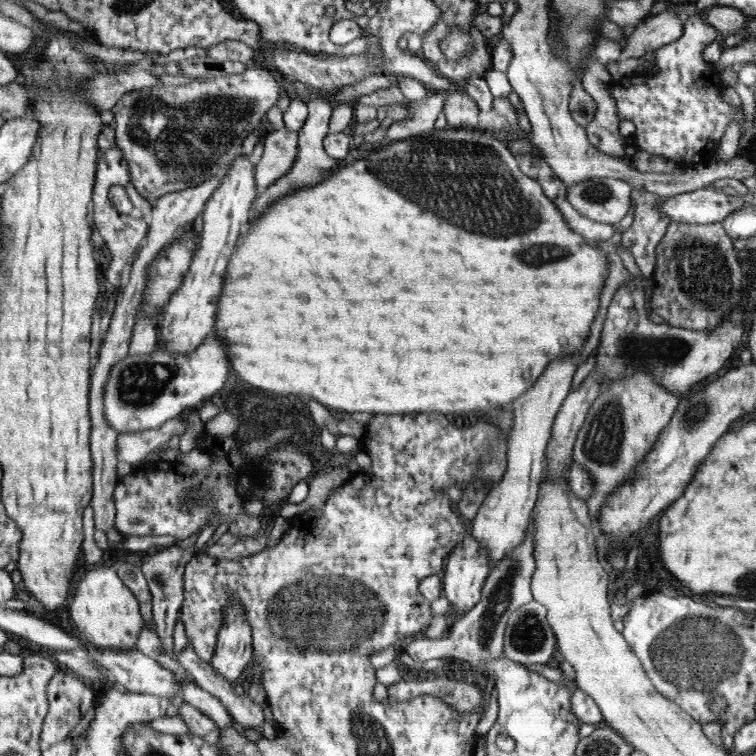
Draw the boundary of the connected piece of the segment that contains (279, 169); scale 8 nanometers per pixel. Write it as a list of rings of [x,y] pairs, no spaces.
[[[283,127],[268,130],[264,138],[264,152],[254,168],[254,179],[258,186],[270,187],[290,172],[298,156],[298,131]]]

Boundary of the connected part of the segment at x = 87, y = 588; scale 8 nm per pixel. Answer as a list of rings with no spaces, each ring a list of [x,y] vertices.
[[[101,567],[89,571],[72,592],[68,604],[74,624],[80,634],[102,650],[137,650],[136,642],[144,626],[138,599],[128,590],[118,573],[112,567]]]

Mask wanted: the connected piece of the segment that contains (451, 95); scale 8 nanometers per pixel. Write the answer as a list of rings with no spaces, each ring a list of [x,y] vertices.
[[[454,88],[442,94],[441,111],[447,120],[447,128],[473,129],[480,122],[478,105],[461,88]]]

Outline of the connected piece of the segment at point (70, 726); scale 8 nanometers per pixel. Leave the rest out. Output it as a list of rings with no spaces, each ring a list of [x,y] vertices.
[[[58,671],[48,684],[48,700],[50,700],[50,714],[46,714],[42,734],[40,734],[40,748],[46,750],[56,742],[71,740],[70,732],[80,724],[84,714],[88,712],[94,702],[92,685],[87,685],[79,676],[69,671]]]

